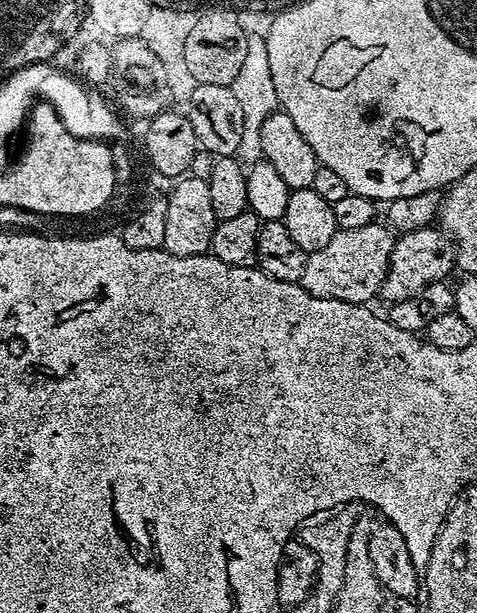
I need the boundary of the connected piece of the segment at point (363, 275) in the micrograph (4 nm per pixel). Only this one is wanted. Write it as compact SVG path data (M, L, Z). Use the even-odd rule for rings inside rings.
M379 221L364 225L362 229L336 230L335 235L321 249L307 252L305 273L301 273L298 284L313 293L313 297L370 304L370 299L379 295L395 240L391 228Z

